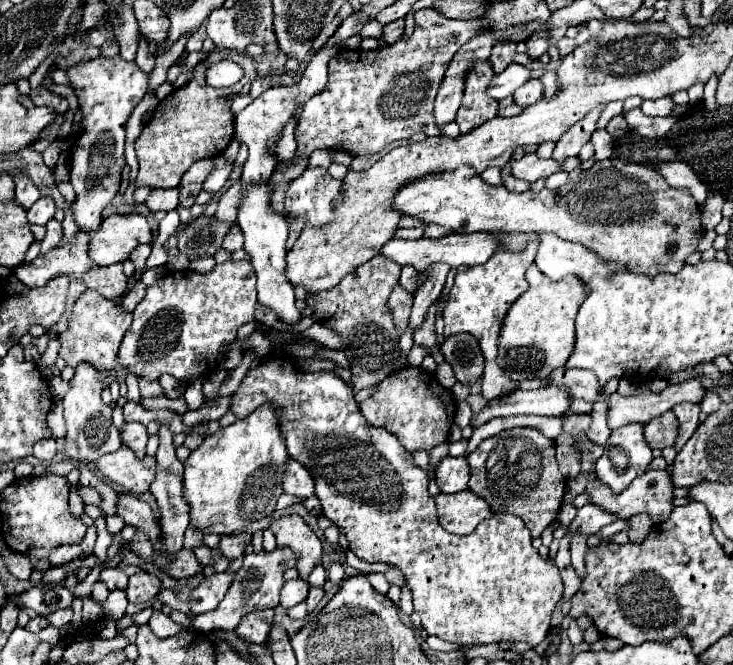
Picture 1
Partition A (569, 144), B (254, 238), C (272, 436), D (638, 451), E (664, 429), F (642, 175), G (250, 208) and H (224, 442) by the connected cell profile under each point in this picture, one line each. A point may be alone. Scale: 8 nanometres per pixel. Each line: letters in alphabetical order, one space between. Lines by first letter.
A
B G
C H
D
E
F

